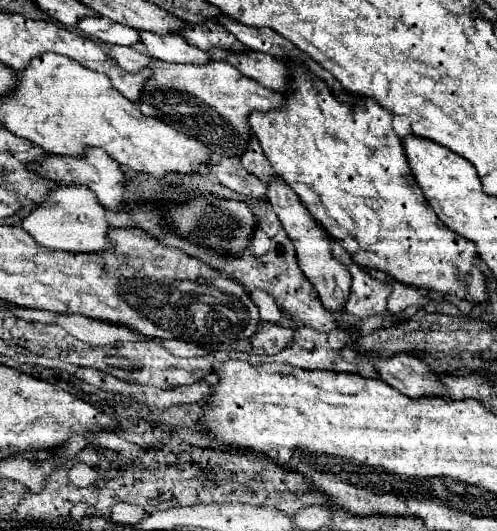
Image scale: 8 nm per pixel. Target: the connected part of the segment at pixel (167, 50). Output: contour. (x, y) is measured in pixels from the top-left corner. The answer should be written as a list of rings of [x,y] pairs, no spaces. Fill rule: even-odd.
[[[140,30],[138,34],[148,56],[152,58],[158,58],[164,62],[180,62],[180,64],[210,60],[202,50],[188,44],[180,34],[156,34],[146,30]]]

